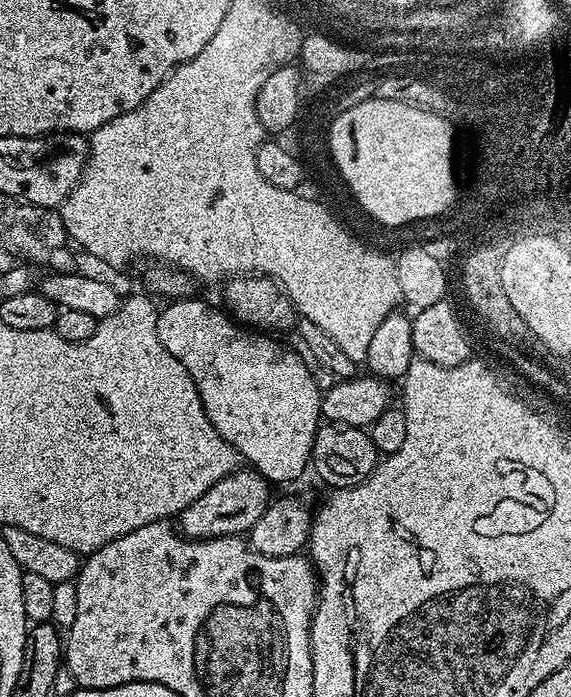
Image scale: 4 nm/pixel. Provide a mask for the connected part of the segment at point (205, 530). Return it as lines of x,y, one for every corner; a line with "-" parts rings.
248,466
237,467
230,475
214,482
214,486
210,486
202,498
194,498
194,502
190,502
190,506
180,512
179,531
190,540
209,540
219,536
243,537
267,510
274,496
271,490
269,481
259,472

